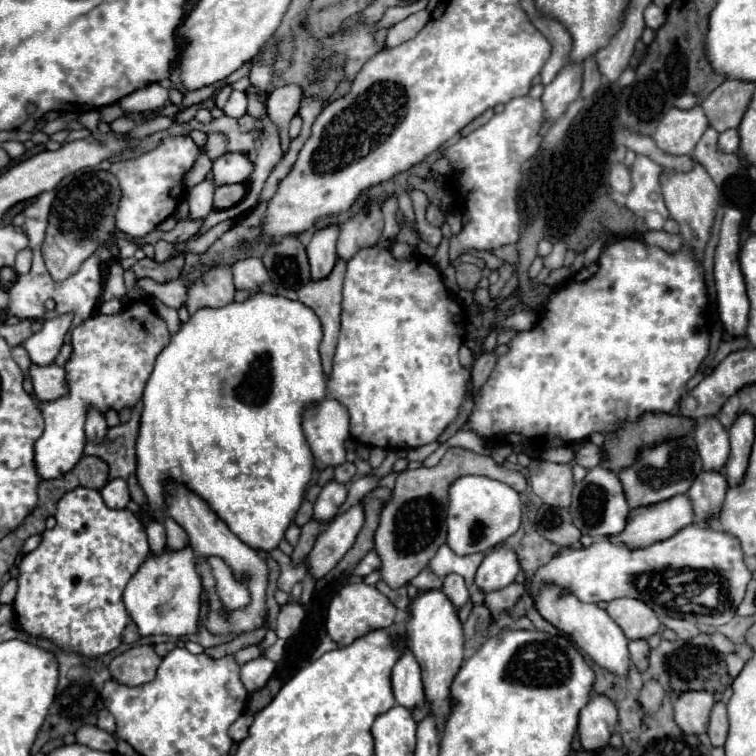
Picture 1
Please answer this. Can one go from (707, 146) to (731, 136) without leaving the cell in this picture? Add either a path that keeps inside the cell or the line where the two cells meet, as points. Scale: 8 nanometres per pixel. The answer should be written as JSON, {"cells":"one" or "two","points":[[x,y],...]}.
{"cells":"two","points":[[720,133],[718,139],[719,150],[722,150],[726,153],[737,152]]}

